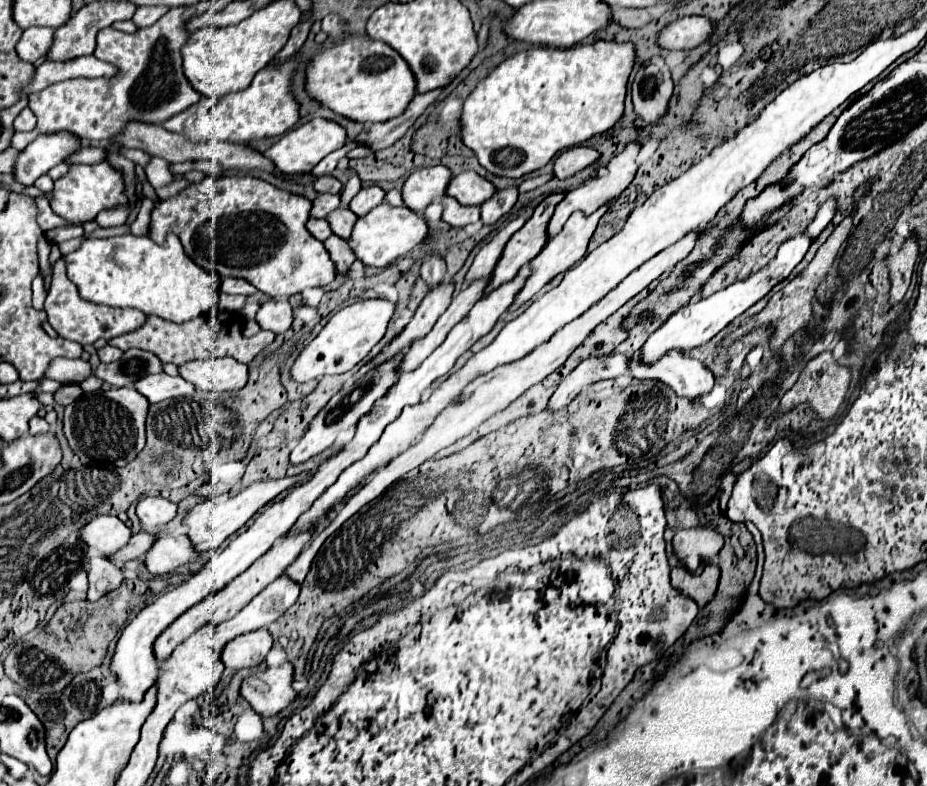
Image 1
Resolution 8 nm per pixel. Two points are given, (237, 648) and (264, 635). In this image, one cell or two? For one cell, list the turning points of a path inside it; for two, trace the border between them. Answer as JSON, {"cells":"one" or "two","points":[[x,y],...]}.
{"cells":"one","points":[[250,644]]}

